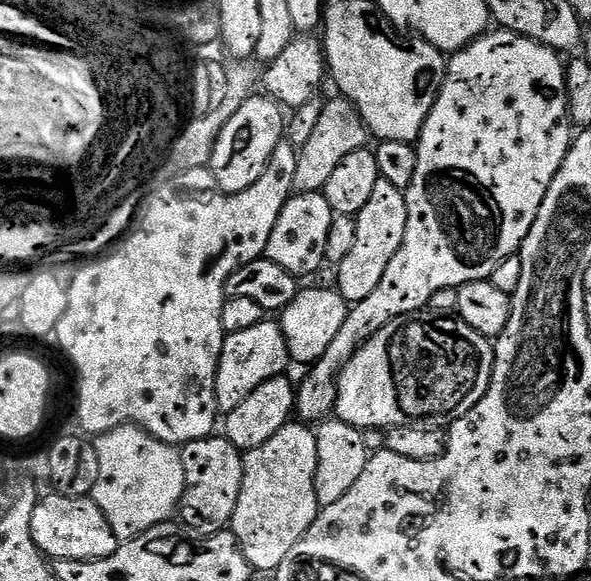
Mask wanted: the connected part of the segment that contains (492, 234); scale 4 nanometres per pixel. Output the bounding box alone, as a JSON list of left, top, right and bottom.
[295,27,573,423]

